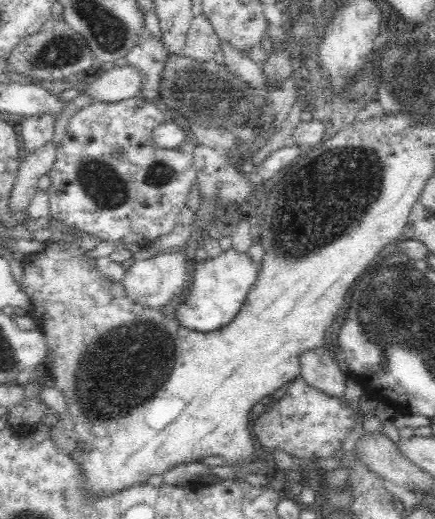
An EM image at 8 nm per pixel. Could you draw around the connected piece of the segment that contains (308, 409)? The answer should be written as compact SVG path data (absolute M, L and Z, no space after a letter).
M301 375L289 383L291 389L277 402L267 400L258 408L252 431L256 443L268 452L269 460L275 450L305 459L336 456L357 415L343 401L309 386Z

